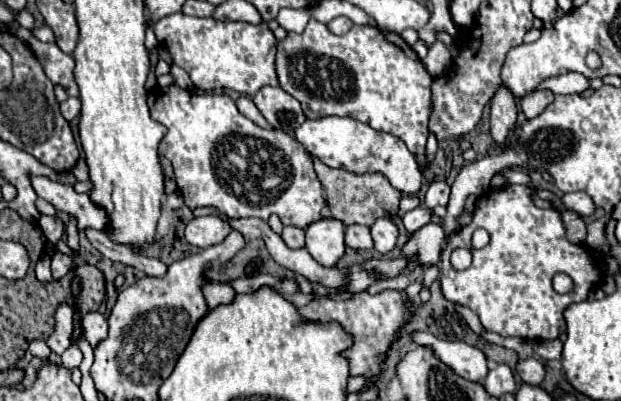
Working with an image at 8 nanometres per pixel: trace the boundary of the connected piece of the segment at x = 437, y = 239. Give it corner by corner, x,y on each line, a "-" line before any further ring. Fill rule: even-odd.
428,223
418,231
414,231
414,235
410,235
410,239
404,243
402,255
408,255
408,251
420,251
420,255
416,255
416,259
412,259
412,263
408,263
404,271
414,271
418,267
428,269
440,263
442,245
444,245
444,229
440,225

